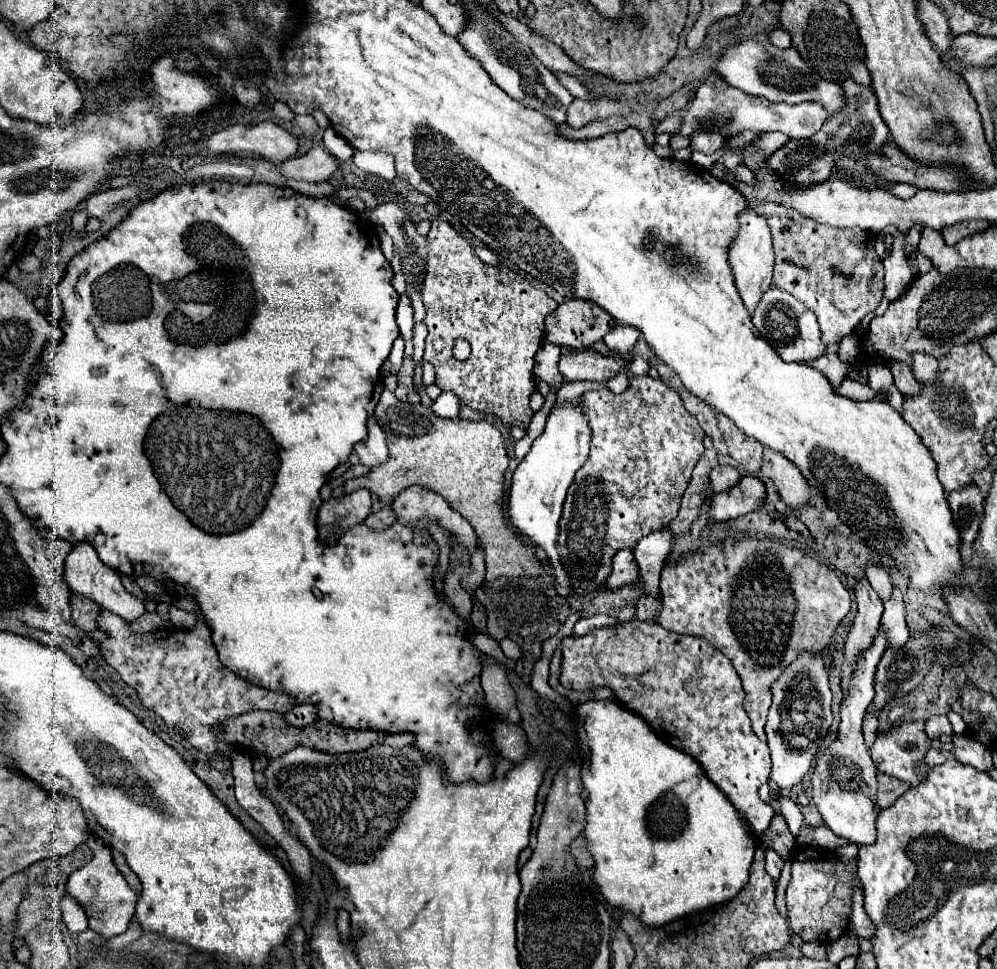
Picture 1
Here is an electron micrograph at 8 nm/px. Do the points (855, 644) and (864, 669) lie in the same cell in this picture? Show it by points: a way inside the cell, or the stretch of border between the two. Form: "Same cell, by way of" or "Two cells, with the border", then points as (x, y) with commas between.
Two cells, with the border (845, 691), (849, 685), (853, 666), (856, 664), (857, 658), (861, 655), (861, 652), (869, 648), (872, 639), (876, 636), (880, 627)

